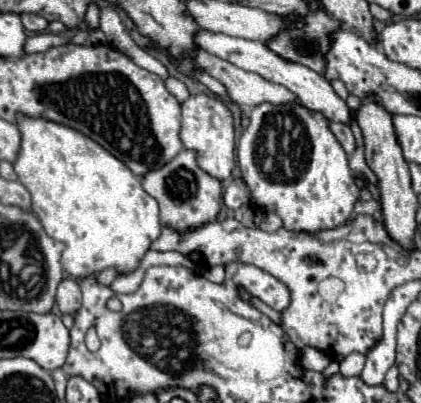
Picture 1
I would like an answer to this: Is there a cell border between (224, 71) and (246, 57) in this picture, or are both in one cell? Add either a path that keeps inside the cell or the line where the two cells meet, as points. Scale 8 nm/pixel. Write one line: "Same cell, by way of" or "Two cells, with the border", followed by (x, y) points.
Two cells, with the border (199, 49), (222, 58), (226, 62), (231, 62), (242, 70), (258, 74), (264, 80), (284, 86), (284, 88), (290, 91)

